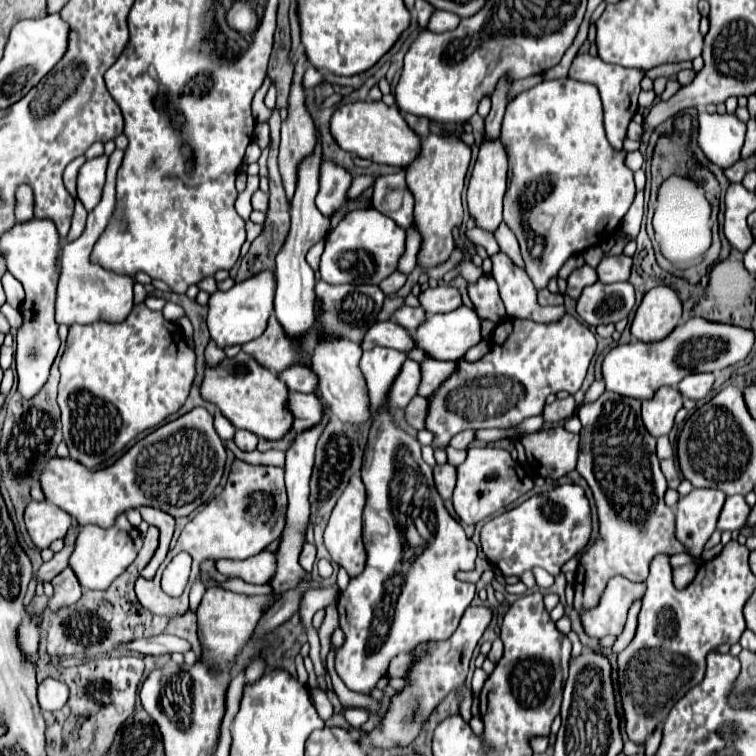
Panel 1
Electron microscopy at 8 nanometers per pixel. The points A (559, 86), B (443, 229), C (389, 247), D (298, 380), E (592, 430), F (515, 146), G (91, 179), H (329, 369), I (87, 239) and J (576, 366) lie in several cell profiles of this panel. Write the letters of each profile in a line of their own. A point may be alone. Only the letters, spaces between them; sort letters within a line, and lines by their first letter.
A F
B
C
D
E
G
H
I
J

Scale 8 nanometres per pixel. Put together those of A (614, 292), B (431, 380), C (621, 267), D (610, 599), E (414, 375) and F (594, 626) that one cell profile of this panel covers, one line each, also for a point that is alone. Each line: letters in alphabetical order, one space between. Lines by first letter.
A
B
C
D F
E

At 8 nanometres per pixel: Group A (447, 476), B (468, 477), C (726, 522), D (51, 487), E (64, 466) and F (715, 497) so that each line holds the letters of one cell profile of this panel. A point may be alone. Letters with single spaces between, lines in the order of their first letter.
A
B
C
D E
F

